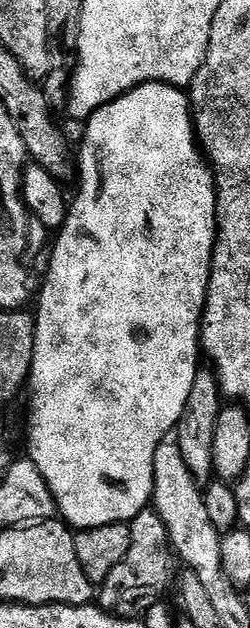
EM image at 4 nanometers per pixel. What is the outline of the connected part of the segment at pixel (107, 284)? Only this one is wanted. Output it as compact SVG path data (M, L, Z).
M149 81L146 85L137 85L132 91L120 95L112 103L100 107L84 123L82 146L76 149L76 178L78 177L78 194L72 197L66 211L66 221L57 230L54 250L50 253L50 266L46 269L46 282L42 285L42 295L38 299L38 313L34 322L34 358L30 368L28 393L30 389L30 414L26 417L26 449L28 460L44 475L48 491L52 491L54 503L61 520L75 530L81 531L92 527L104 527L112 523L128 523L140 511L151 504L154 496L154 472L152 463L156 459L156 447L160 447L177 430L180 415L184 415L184 403L188 403L188 394L192 391L192 382L196 380L200 368L200 330L202 327L202 309L206 305L206 288L210 282L210 264L214 258L214 239L218 232L218 191L214 184L214 175L207 158L204 156L194 132L194 119L190 108L190 98L177 85L162 85L159 81Z

